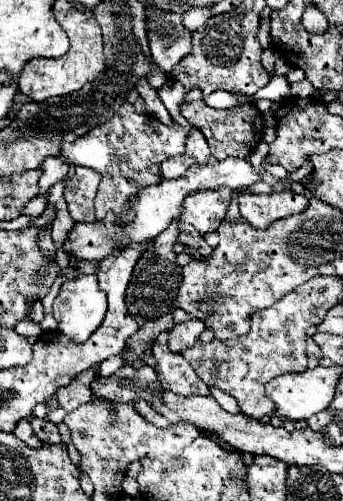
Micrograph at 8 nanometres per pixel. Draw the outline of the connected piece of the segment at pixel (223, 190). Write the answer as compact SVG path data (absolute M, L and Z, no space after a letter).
M220 186L218 190L198 190L184 198L184 210L180 220L192 224L202 234L212 232L226 216L230 200L232 190L226 186Z

